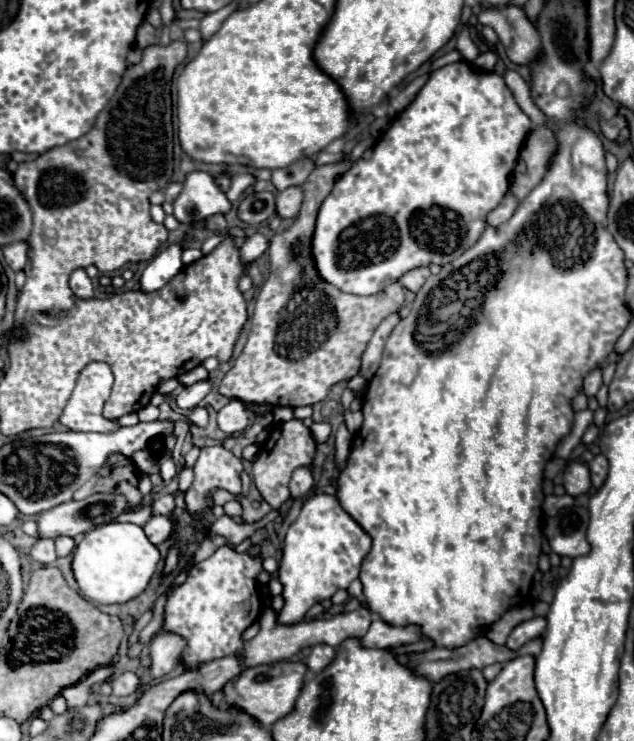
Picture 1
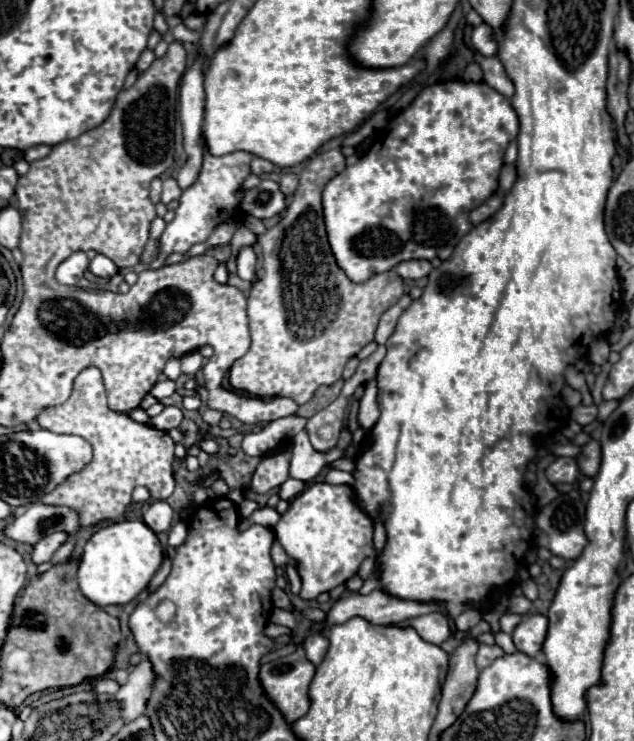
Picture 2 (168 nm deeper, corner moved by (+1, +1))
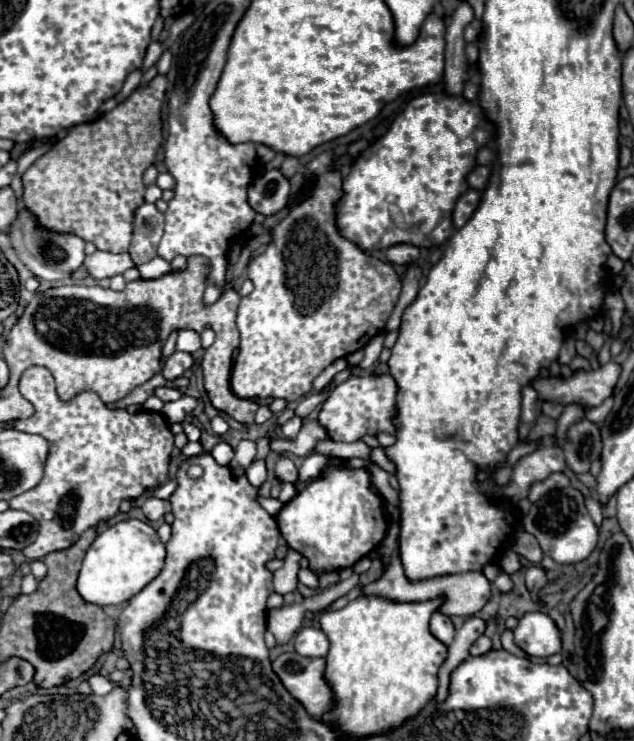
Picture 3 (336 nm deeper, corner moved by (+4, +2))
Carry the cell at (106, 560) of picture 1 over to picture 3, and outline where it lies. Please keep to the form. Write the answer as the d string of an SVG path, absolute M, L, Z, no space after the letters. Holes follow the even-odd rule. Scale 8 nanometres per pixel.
M122 520L98 534L88 548L78 574L78 592L86 602L96 606L124 604L160 574L164 558L164 544L150 524L142 520Z

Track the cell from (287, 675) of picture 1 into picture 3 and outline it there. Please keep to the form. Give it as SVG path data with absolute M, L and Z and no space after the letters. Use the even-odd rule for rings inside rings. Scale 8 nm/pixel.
M284 652L272 662L272 670L284 688L310 716L320 716L332 706L330 686L322 678L324 664L324 658L306 658L298 652Z

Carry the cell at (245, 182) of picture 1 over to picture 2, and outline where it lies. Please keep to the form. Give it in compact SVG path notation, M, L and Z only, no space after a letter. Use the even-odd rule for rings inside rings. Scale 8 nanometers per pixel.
M255 157L253 161L251 161L251 171L255 173L255 175L267 175L267 173L271 173L273 171L273 163L271 161L267 161L267 159L261 159L261 157Z

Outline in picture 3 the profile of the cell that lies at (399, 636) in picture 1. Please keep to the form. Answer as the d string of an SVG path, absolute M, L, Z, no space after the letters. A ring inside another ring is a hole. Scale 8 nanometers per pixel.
M434 612L430 618L430 632L446 646L450 646L452 638L454 638L454 626L452 620L440 612Z

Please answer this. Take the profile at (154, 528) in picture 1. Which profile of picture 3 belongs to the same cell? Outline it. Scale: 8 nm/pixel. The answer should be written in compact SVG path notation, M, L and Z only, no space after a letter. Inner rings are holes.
M150 496L142 502L142 512L148 520L160 520L166 514L166 510L168 510L168 502L164 502L160 498Z

